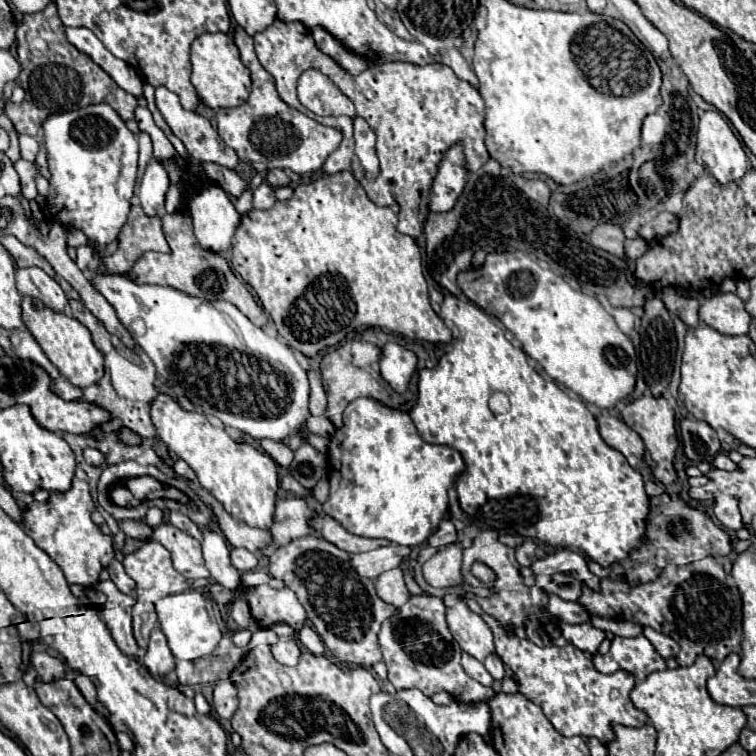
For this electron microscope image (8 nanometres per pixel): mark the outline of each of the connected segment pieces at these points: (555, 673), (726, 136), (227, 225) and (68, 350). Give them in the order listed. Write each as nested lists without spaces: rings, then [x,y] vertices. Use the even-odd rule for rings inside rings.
[[[483,613],[483,619],[495,635],[497,655],[519,677],[519,693],[539,705],[559,733],[567,737],[597,737],[601,743],[607,743],[613,737],[613,723],[643,727],[649,721],[643,711],[631,705],[629,693],[635,687],[635,677],[631,677],[631,673],[617,671],[603,675],[593,667],[591,655],[575,649],[573,645],[539,647],[529,639],[519,639],[517,635],[509,637],[491,615]]]
[[[705,111],[697,131],[697,163],[719,183],[731,183],[747,173],[747,157],[741,141],[719,111]]]
[[[209,185],[189,201],[189,213],[199,245],[213,253],[223,253],[231,247],[241,215],[233,207],[229,195],[217,185]]]
[[[23,297],[23,323],[43,349],[43,353],[49,357],[49,361],[75,385],[75,387],[89,387],[97,383],[105,369],[103,369],[103,353],[97,351],[97,347],[91,341],[91,333],[87,333],[87,327],[75,321],[73,317],[67,317],[65,313],[51,313],[39,299],[35,297]]]

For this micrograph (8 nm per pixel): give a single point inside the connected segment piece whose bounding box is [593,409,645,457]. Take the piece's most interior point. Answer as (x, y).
(615, 434)

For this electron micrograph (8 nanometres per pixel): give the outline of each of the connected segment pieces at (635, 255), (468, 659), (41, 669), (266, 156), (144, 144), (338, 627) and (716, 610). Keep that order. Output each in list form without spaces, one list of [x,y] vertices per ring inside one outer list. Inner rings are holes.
[[[637,237],[637,239],[627,239],[625,241],[625,255],[631,259],[631,261],[637,261],[643,253],[647,251],[647,241]]]
[[[463,653],[463,657],[461,657],[461,667],[463,667],[463,671],[465,671],[469,677],[473,677],[475,681],[479,681],[481,685],[491,685],[491,683],[493,683],[493,677],[487,673],[487,669],[483,667],[483,663],[477,661],[475,657]]]
[[[33,653],[31,655],[31,663],[37,669],[37,673],[39,673],[43,683],[57,681],[57,679],[61,679],[65,675],[63,661],[57,659],[57,657],[51,657],[47,653]]]
[[[235,27],[233,41],[241,53],[243,65],[251,71],[253,89],[243,105],[217,111],[217,131],[221,139],[239,155],[241,161],[265,163],[269,169],[291,169],[297,175],[321,169],[323,161],[339,147],[343,135],[333,127],[319,125],[317,121],[309,119],[307,115],[299,113],[297,109],[289,107],[279,99],[275,81],[263,69],[263,65],[259,65],[253,49],[253,37],[247,35],[243,27]]]
[[[139,133],[139,171],[137,171],[137,181],[143,177],[143,171],[147,167],[147,163],[153,159],[153,147],[151,147],[151,139],[145,133]]]
[[[321,537],[317,545],[283,545],[275,549],[269,561],[271,575],[295,591],[317,635],[337,661],[359,667],[373,667],[381,661],[377,633],[381,623],[395,613],[395,607],[377,597],[371,579],[359,577],[355,569],[351,569],[349,553]]]
[[[705,557],[685,567],[671,563],[659,573],[655,581],[637,587],[629,587],[625,581],[603,577],[599,591],[583,585],[577,603],[599,617],[635,621],[643,627],[653,627],[655,631],[673,637],[681,647],[681,653],[677,655],[677,663],[681,667],[693,665],[697,655],[723,661],[735,649],[737,653],[741,651],[741,595],[733,579],[725,575],[721,563],[715,557]]]

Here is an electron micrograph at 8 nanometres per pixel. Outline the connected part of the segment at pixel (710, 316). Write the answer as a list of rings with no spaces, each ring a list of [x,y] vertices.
[[[717,293],[699,309],[701,321],[723,335],[745,335],[749,331],[751,315],[735,293]]]

